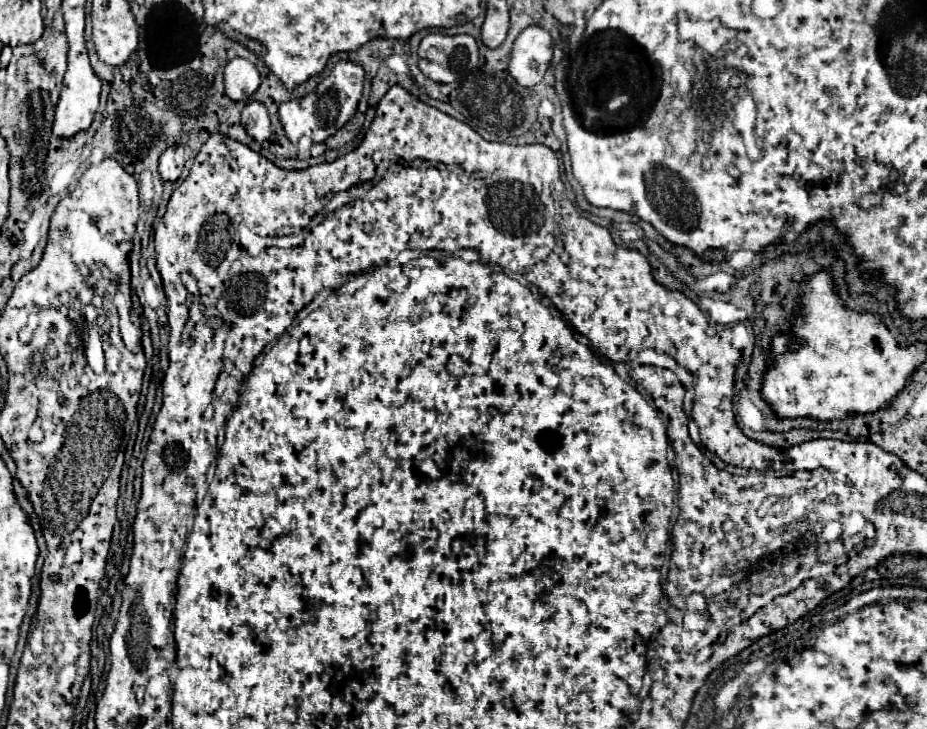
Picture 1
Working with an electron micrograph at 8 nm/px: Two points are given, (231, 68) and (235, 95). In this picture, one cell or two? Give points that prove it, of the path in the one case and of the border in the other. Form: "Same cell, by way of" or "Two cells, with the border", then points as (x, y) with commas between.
Same cell, by way of (233, 82)

